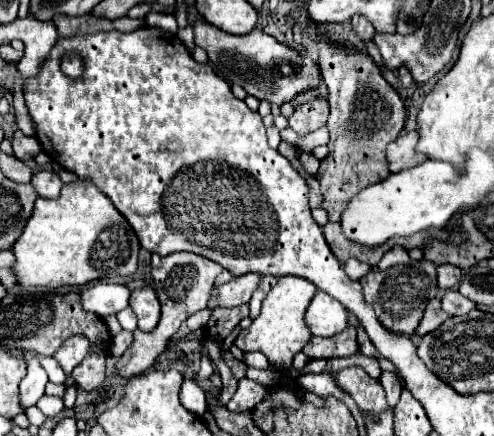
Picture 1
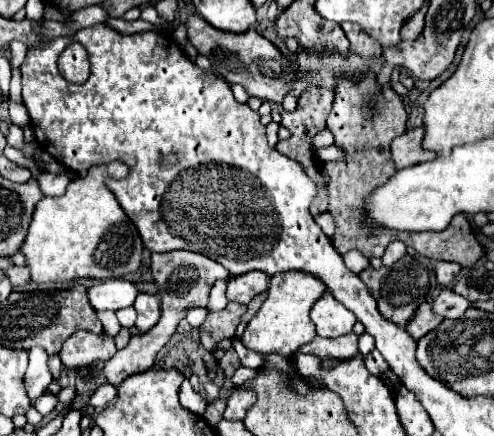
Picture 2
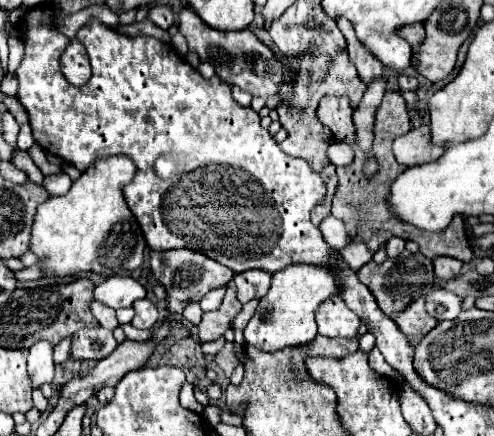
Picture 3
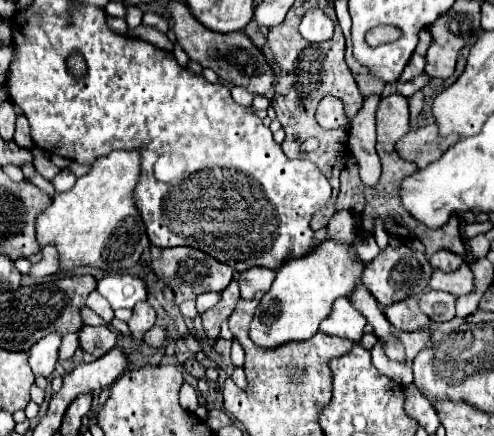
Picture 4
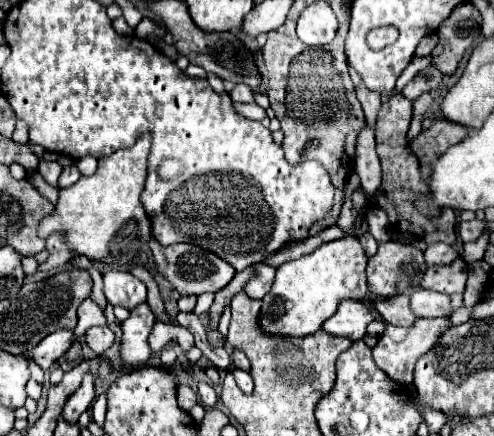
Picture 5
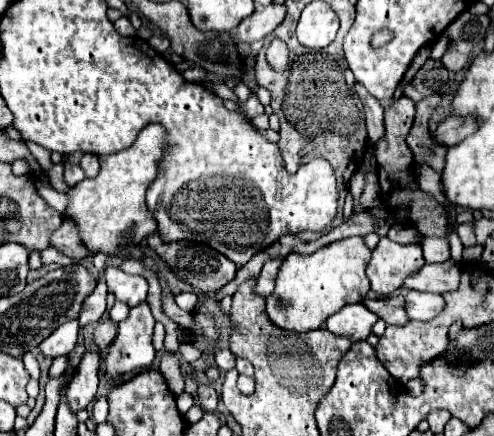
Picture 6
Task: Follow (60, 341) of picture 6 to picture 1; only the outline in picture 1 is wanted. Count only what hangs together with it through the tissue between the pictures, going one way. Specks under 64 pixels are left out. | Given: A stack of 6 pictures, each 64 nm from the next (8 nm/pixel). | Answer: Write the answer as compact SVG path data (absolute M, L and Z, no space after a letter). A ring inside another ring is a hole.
M38 360L28 362L28 374L20 382L20 406L22 410L34 406L44 396L44 386L48 382L46 370L40 366Z

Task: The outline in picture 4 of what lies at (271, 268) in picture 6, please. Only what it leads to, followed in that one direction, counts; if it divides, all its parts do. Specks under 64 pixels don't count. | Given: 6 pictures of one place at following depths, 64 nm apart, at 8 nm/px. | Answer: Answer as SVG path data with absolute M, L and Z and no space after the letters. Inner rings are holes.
M250 268L248 272L236 272L234 280L240 284L240 298L260 300L274 280L276 272L268 268Z

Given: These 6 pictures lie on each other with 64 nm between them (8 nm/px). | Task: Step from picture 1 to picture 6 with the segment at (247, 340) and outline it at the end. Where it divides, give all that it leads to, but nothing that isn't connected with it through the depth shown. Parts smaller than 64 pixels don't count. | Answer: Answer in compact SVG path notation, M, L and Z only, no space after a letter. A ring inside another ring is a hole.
M360 236L336 240L310 256L290 254L276 276L276 288L266 298L266 314L278 328L292 332L310 332L320 328L332 314L352 302L362 302L370 290L364 268L370 260L370 250Z

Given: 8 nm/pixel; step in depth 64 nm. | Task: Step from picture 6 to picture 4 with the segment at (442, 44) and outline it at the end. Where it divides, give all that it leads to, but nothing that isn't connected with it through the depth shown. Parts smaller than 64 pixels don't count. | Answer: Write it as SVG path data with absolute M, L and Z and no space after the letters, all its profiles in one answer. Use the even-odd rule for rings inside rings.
M414 53L411 59L409 60L406 68L399 77L399 80L407 81L415 76L420 75L421 73L424 72L425 64L426 64L425 58Z

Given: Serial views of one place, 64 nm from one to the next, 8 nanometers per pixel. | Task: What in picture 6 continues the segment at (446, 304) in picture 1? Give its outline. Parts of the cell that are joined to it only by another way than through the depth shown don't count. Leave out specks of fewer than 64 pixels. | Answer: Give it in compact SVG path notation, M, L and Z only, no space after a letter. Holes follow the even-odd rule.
M410 290L406 294L406 312L410 320L432 320L444 310L444 298L440 294L424 294Z

